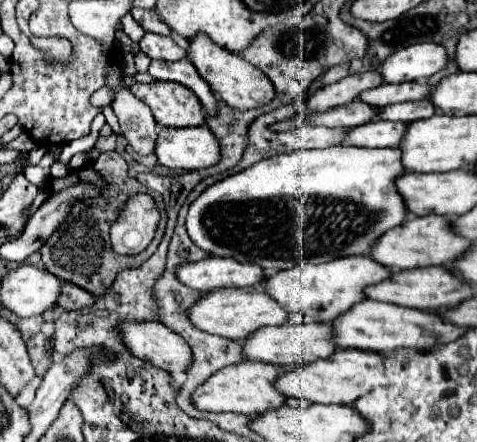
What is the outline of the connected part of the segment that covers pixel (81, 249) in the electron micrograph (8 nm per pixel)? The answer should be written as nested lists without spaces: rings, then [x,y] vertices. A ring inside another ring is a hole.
[[[117,152],[99,154],[97,160],[89,162],[87,166],[83,166],[79,170],[71,170],[69,176],[65,176],[65,178],[51,178],[47,182],[47,190],[53,196],[53,194],[61,192],[63,188],[77,186],[77,184],[87,184],[87,182],[93,184],[93,186],[97,186],[101,190],[101,194],[97,198],[77,200],[77,204],[73,204],[73,208],[69,208],[71,212],[69,212],[67,220],[63,222],[63,226],[57,232],[53,232],[53,236],[49,236],[49,240],[41,246],[39,252],[41,252],[41,258],[43,258],[43,264],[45,264],[47,272],[53,272],[61,280],[77,284],[83,290],[91,292],[93,296],[99,296],[99,294],[103,294],[109,288],[109,284],[115,280],[115,276],[117,276],[117,272],[121,268],[141,266],[157,250],[157,246],[159,246],[159,242],[163,238],[163,232],[165,232],[167,212],[165,212],[165,202],[161,200],[159,192],[153,192],[147,186],[139,184],[135,178],[129,178],[129,174],[127,174],[127,162]],[[133,192],[151,194],[155,198],[159,210],[161,210],[161,220],[159,220],[155,238],[153,238],[153,242],[149,244],[147,250],[143,250],[137,256],[121,256],[121,254],[113,252],[113,248],[111,248],[111,244],[107,240],[107,228],[113,222],[113,218],[117,216],[117,212],[123,206],[123,202],[127,200],[127,196],[133,194]],[[77,234],[83,234],[83,236],[77,236]]]

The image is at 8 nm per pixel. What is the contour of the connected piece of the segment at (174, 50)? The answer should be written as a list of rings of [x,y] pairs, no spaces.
[[[145,32],[139,40],[141,52],[149,58],[163,58],[163,60],[181,60],[187,56],[183,48],[179,48],[169,36],[157,36],[155,32]]]

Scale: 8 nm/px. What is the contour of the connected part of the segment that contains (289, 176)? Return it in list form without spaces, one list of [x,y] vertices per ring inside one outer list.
[[[331,146],[323,150],[297,150],[293,154],[281,154],[259,160],[249,170],[231,174],[191,202],[187,212],[187,234],[195,246],[211,256],[235,258],[237,262],[257,264],[267,274],[293,268],[295,264],[321,264],[343,256],[365,254],[371,244],[389,228],[399,226],[405,220],[403,198],[397,196],[395,178],[403,174],[399,148],[355,148],[355,146]]]

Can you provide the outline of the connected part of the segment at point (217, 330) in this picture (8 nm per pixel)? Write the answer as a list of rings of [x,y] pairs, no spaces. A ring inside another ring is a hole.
[[[247,286],[247,288],[217,288],[205,292],[193,306],[189,306],[187,316],[195,328],[229,340],[243,340],[245,336],[263,326],[281,326],[287,318],[287,312],[271,296],[259,290],[261,288],[255,290],[255,286]]]

